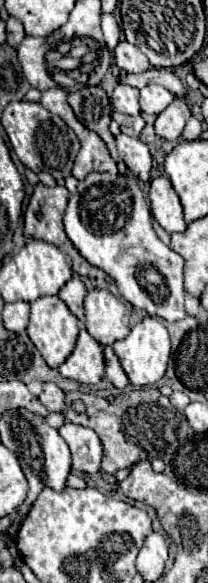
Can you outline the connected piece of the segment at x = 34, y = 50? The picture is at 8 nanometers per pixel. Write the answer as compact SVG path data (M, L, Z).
M25 37L19 45L19 63L23 69L25 79L31 83L31 87L39 91L47 91L57 87L57 83L51 79L45 63L47 53L47 41L43 37Z

